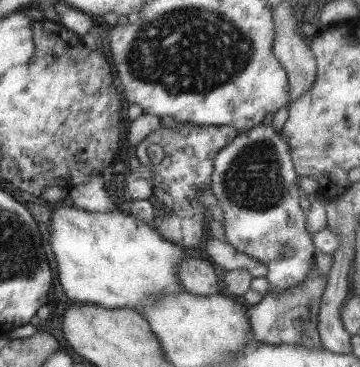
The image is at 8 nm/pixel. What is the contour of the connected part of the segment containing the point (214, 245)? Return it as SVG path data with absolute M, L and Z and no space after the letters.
M213 236L212 239L207 239L206 251L210 255L210 259L225 270L248 270L250 275L254 277L266 277L266 273L268 273L267 267L261 261L242 253L242 251L232 247L230 243L222 242Z

